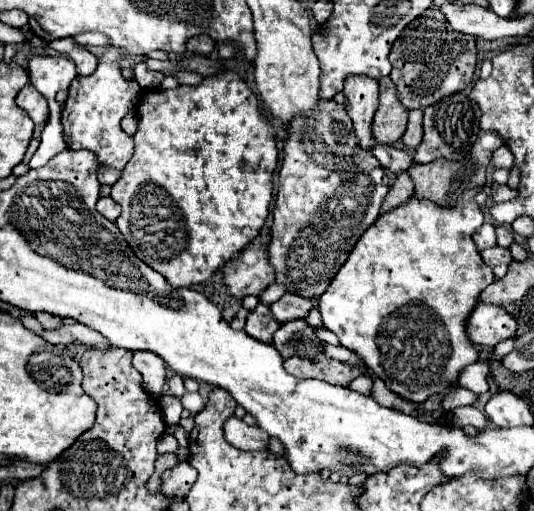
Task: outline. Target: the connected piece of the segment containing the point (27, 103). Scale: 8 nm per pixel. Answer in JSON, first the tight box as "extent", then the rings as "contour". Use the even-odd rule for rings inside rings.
{"extent":[17,83,49,125],"contour":[[[29,83],[25,85],[19,95],[17,95],[17,105],[21,109],[27,111],[27,115],[31,117],[31,121],[35,125],[41,125],[49,119],[49,107],[47,107],[47,99]]]}

